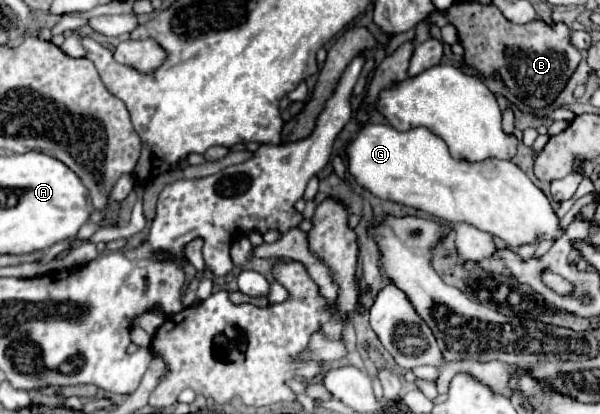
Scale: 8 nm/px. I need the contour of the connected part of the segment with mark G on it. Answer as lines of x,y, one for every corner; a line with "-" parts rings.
383,123
365,125
347,143
345,157
355,181
377,199
413,207
449,223
469,223
503,239
507,247
545,239
555,241
565,233
551,199
515,163
501,159
481,163
453,159
443,139
425,127
395,131

